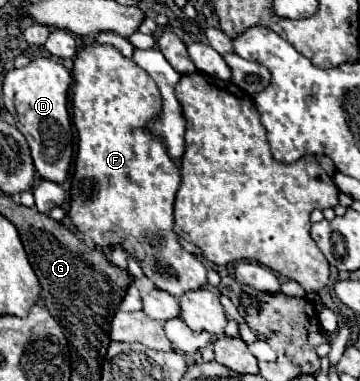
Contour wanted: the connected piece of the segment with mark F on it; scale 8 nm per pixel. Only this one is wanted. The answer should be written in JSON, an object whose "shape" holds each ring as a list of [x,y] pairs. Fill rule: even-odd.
{"shape":[[[86,46],[74,60],[74,96],[72,96],[74,126],[78,130],[78,156],[76,172],[70,188],[70,216],[82,238],[90,238],[94,246],[104,248],[122,244],[126,252],[134,254],[144,274],[172,296],[180,296],[180,318],[196,332],[208,330],[210,334],[224,334],[226,316],[218,300],[218,294],[200,288],[206,284],[206,266],[194,254],[186,252],[174,234],[173,206],[176,190],[180,186],[180,172],[166,154],[164,146],[150,136],[146,122],[160,112],[160,92],[152,78],[136,66],[130,58],[124,58],[112,46]]]}

